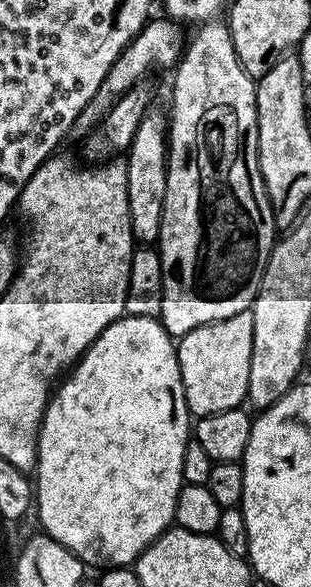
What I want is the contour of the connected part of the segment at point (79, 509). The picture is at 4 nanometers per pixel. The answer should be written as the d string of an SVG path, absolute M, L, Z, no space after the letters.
M123 316L118 322L112 322L90 344L85 355L78 360L77 365L68 371L64 381L54 389L45 409L45 415L41 421L39 440L37 441L37 468L35 471L35 514L37 510L35 518L40 529L53 537L59 544L63 544L63 548L67 548L76 558L81 559L86 567L125 568L136 563L137 557L160 534L174 525L175 500L179 500L179 492L183 485L181 477L183 472L183 452L190 441L191 415L185 399L185 389L181 379L174 335L168 334L165 327L155 318Z

